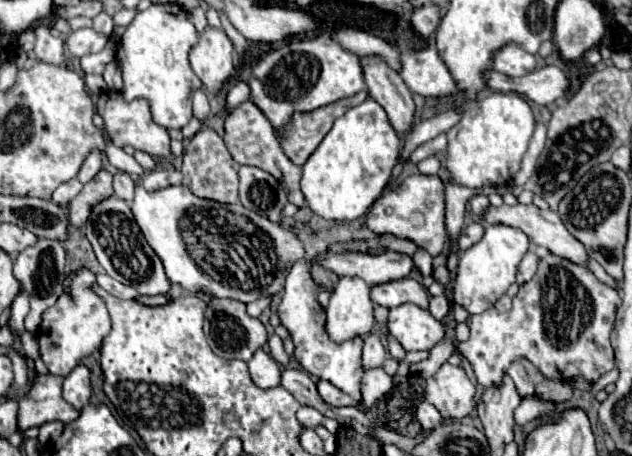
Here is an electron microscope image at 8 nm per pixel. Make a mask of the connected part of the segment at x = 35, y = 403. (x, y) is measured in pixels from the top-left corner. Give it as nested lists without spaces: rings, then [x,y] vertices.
[[[36,374],[30,390],[18,402],[18,428],[28,430],[46,422],[60,420],[70,424],[78,418],[78,412],[62,398],[62,378],[48,374]]]

